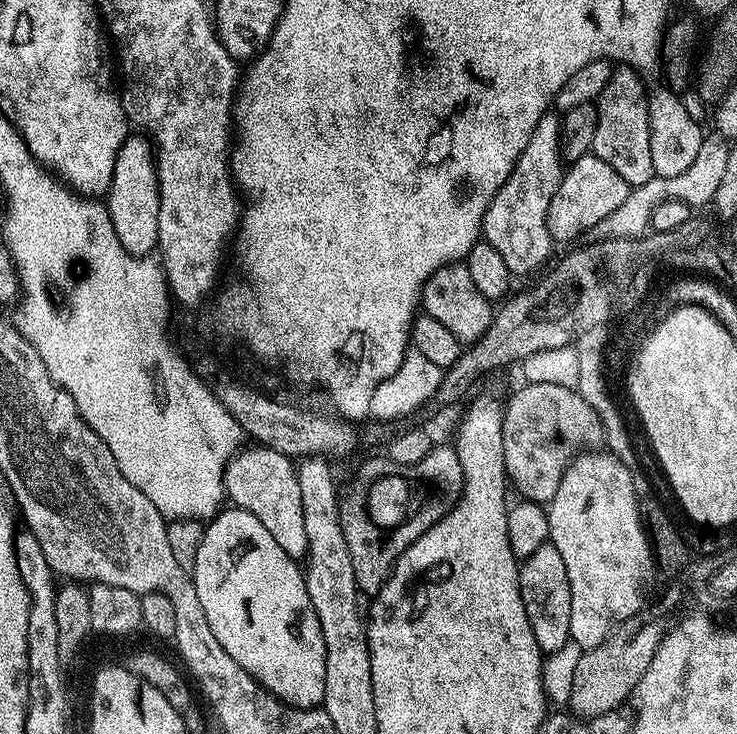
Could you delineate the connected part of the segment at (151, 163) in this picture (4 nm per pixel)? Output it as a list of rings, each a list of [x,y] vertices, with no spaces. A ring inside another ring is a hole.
[[[131,133],[119,147],[112,184],[106,198],[106,207],[119,241],[128,253],[136,256],[149,255],[157,247],[161,206],[154,146],[143,136]]]

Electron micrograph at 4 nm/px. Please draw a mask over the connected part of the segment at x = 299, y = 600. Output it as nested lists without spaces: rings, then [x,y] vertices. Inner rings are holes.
[[[235,506],[225,507],[207,521],[204,537],[198,546],[196,565],[190,573],[198,590],[198,599],[206,613],[206,622],[214,630],[214,638],[222,650],[254,677],[267,692],[279,696],[294,708],[310,708],[319,705],[326,690],[326,642],[322,638],[322,626],[310,602],[304,572],[297,561],[291,560],[274,542],[274,534],[260,525],[258,518]]]

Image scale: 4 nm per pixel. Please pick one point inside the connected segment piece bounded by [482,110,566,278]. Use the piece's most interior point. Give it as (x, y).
(515, 224)

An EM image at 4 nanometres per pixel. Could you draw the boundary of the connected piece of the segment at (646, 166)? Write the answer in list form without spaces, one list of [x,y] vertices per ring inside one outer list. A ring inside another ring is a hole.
[[[627,66],[613,67],[610,80],[606,83],[605,89],[601,91],[600,97],[595,101],[598,110],[598,130],[594,130],[594,142],[592,143],[591,155],[602,158],[606,166],[614,166],[618,174],[632,188],[642,186],[650,182],[650,178],[656,175],[654,162],[650,158],[650,122],[648,121],[648,97],[646,87],[641,77],[632,68]]]

